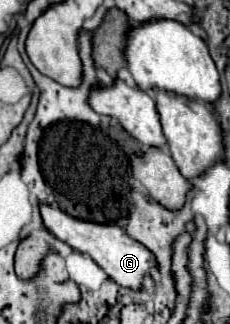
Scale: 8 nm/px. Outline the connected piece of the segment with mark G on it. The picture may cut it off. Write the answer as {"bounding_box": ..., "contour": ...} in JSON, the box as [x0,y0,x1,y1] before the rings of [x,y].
{"bounding_box":[41,204,159,290],"contour":[[[47,204],[41,206],[41,216],[43,216],[45,228],[51,234],[55,234],[59,240],[67,242],[71,248],[75,248],[83,254],[89,254],[107,272],[107,276],[123,288],[141,290],[145,278],[151,276],[151,272],[159,268],[155,254],[151,250],[147,250],[141,242],[133,240],[125,232],[125,228],[121,228],[117,224],[97,224],[97,222],[77,220],[77,218],[69,216],[67,212],[57,210],[53,206],[47,206]]]}

